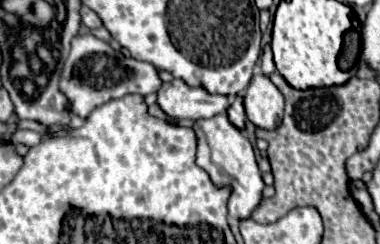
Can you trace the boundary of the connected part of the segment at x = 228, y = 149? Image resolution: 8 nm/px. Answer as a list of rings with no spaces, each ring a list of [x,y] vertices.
[[[216,115],[212,119],[200,119],[194,123],[194,131],[198,137],[198,159],[196,163],[210,175],[210,179],[216,185],[230,185],[232,187],[232,195],[228,201],[228,211],[234,219],[242,221],[242,219],[250,219],[252,211],[258,209],[258,205],[262,203],[262,191],[264,191],[264,181],[262,181],[262,173],[256,165],[254,159],[254,149],[248,143],[248,139],[240,133],[240,129],[236,129],[228,115]]]

